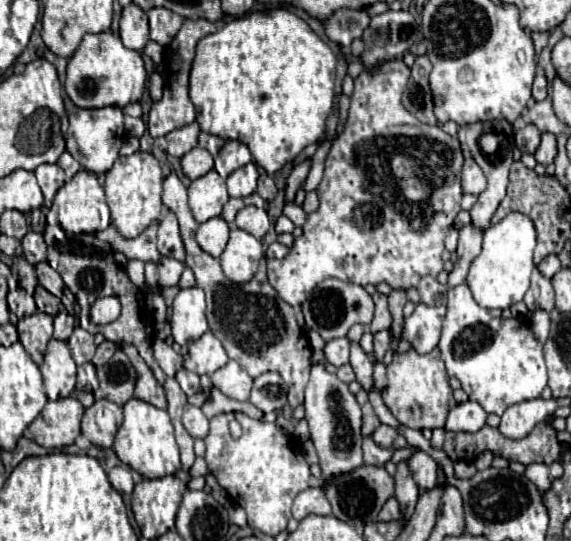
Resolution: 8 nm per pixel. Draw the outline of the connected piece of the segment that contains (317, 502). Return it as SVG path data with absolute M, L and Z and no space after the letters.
M307 488L301 494L297 494L293 502L293 518L303 520L309 514L321 514L321 516L331 514L331 506L327 504L327 498L323 496L321 488Z

